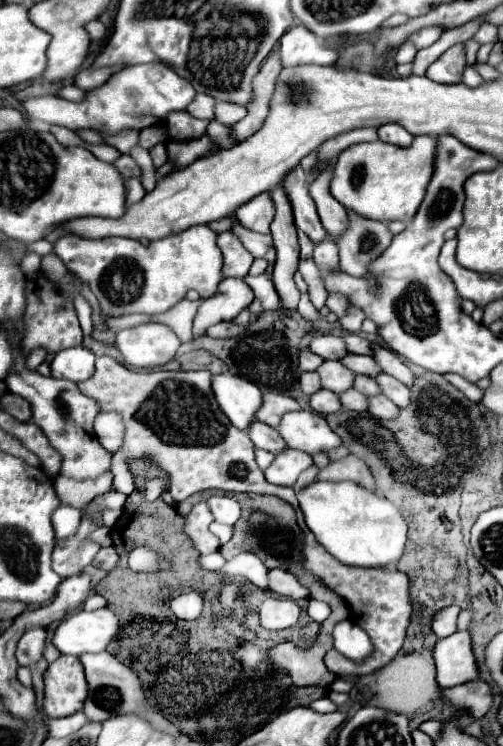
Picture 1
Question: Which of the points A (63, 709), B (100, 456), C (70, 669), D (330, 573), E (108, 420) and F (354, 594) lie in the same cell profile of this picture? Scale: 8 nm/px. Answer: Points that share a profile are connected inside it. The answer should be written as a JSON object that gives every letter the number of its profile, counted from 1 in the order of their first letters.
{"A":1,"B":2,"C":1,"D":3,"E":4,"F":3}

